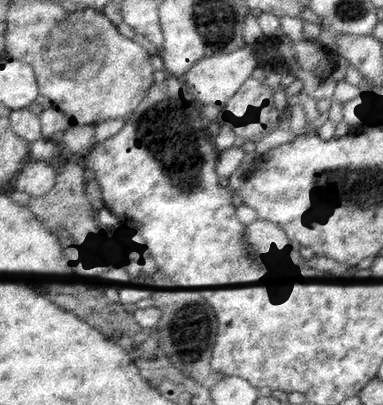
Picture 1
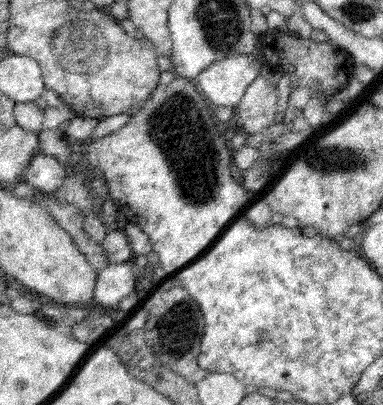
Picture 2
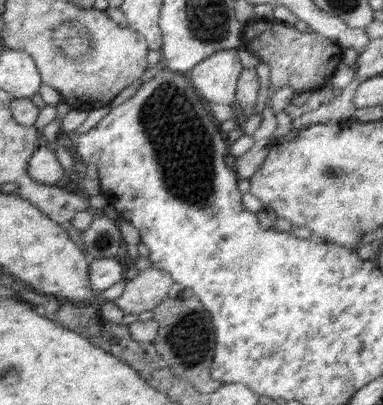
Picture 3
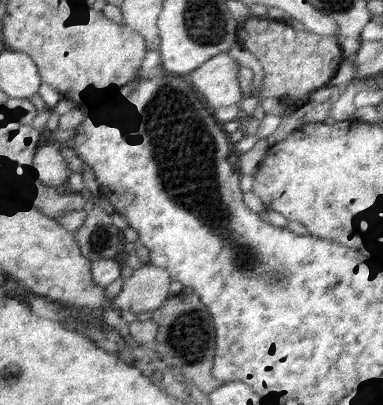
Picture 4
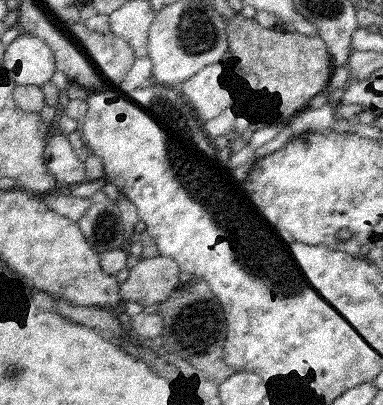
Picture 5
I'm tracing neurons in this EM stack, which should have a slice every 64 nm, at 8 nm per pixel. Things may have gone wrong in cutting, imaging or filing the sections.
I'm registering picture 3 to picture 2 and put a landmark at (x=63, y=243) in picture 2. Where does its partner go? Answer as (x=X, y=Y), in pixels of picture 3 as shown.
(x=52, y=232)

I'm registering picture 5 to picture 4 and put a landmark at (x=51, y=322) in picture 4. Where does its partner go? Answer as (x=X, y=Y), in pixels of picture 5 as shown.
(x=56, y=317)

